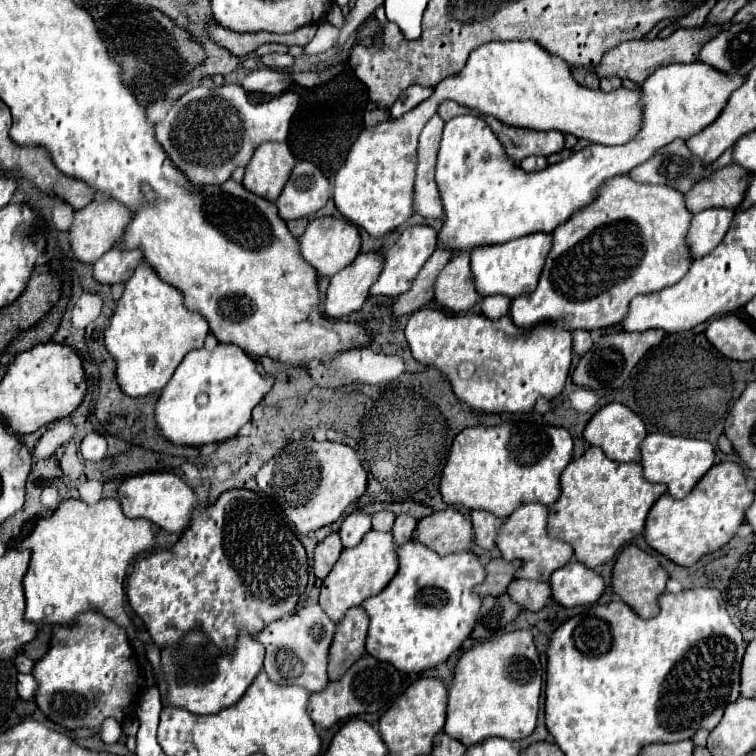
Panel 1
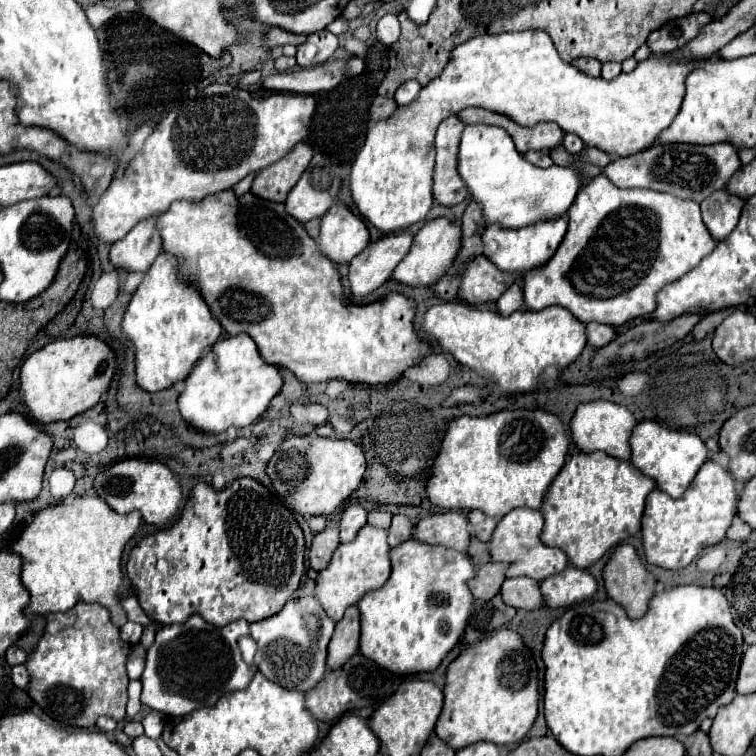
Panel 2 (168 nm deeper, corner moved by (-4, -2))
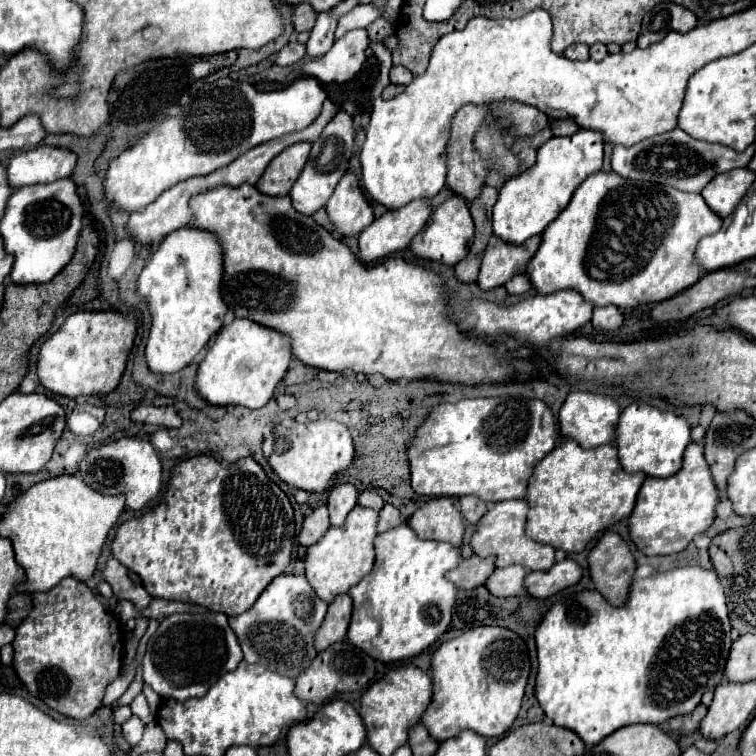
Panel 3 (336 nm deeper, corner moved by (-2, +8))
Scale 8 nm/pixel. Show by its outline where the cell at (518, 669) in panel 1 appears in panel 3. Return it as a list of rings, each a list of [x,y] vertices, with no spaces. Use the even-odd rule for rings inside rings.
[[[477,626],[465,630],[453,640],[443,642],[431,660],[433,700],[421,718],[421,722],[429,728],[429,734],[439,742],[457,736],[461,730],[473,730],[487,738],[503,736],[517,720],[523,706],[525,686],[531,670],[529,654],[525,648],[527,644],[513,630],[501,626]]]

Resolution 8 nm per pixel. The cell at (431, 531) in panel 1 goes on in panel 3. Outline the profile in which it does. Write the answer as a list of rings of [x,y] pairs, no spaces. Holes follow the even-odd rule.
[[[433,498],[425,502],[409,518],[409,526],[425,540],[449,542],[453,546],[461,546],[463,542],[463,516],[451,498]]]

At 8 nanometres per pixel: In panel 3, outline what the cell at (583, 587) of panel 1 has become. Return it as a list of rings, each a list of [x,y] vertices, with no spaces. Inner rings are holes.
[[[563,560],[553,564],[553,568],[545,570],[545,572],[529,572],[529,576],[525,578],[527,584],[527,592],[535,598],[549,598],[553,594],[557,594],[559,590],[565,590],[573,584],[577,584],[583,576],[581,566],[575,560]]]

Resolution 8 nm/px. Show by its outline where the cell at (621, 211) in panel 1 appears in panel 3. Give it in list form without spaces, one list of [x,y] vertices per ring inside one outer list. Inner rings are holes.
[[[599,170],[575,190],[569,206],[545,228],[527,274],[539,294],[577,290],[593,306],[613,304],[627,310],[661,302],[699,280],[693,252],[701,238],[719,228],[721,218],[709,212],[699,194]]]

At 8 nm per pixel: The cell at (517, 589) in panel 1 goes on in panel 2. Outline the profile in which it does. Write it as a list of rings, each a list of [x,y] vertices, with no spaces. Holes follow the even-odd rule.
[[[527,576],[505,580],[501,586],[501,598],[507,606],[523,608],[523,610],[535,610],[535,608],[543,606],[539,582],[527,578]]]

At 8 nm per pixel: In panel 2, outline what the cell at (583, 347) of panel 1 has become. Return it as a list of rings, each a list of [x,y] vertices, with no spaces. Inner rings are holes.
[[[591,322],[587,326],[587,342],[593,348],[603,348],[607,342],[611,342],[611,338],[615,338],[615,328],[613,326],[603,326],[599,322]]]

